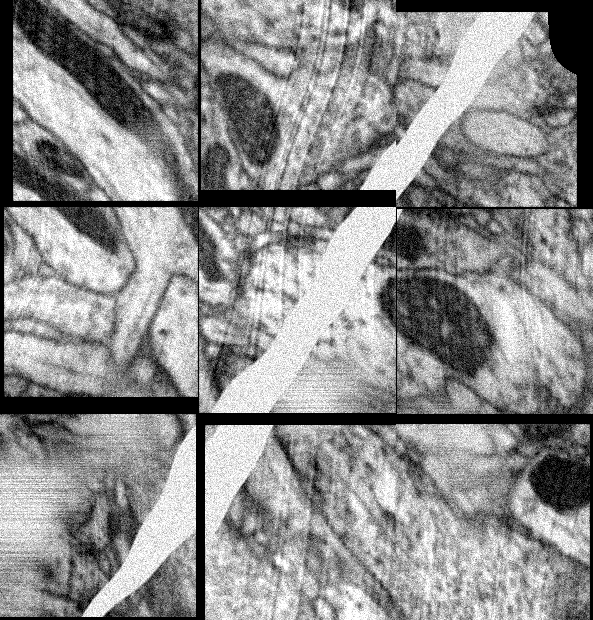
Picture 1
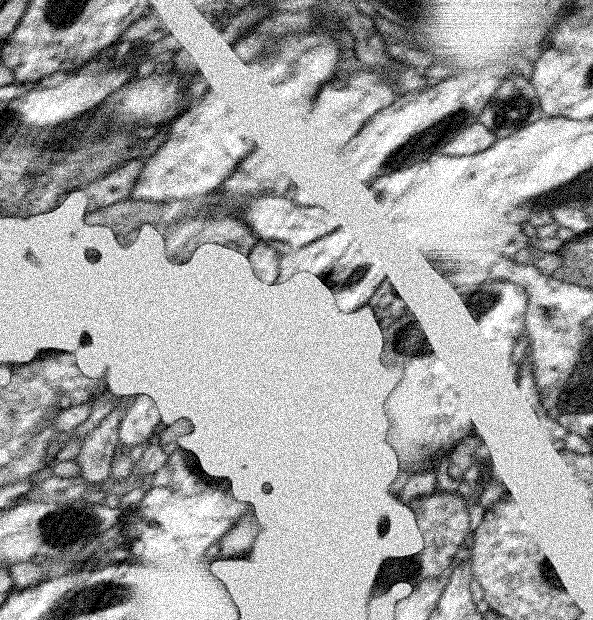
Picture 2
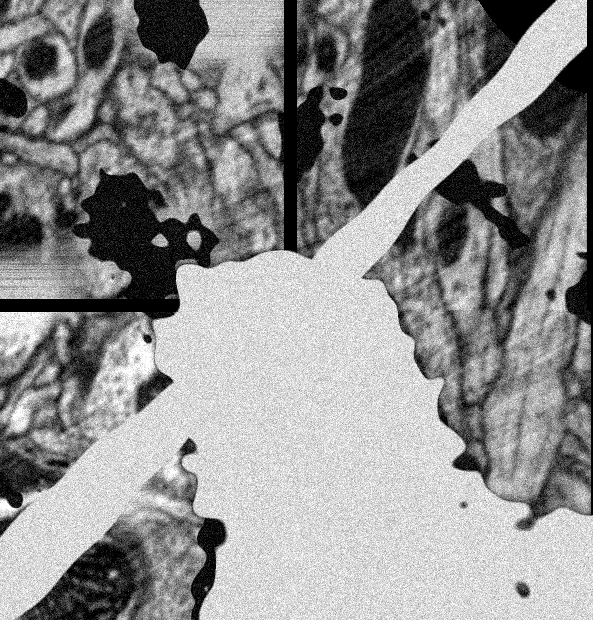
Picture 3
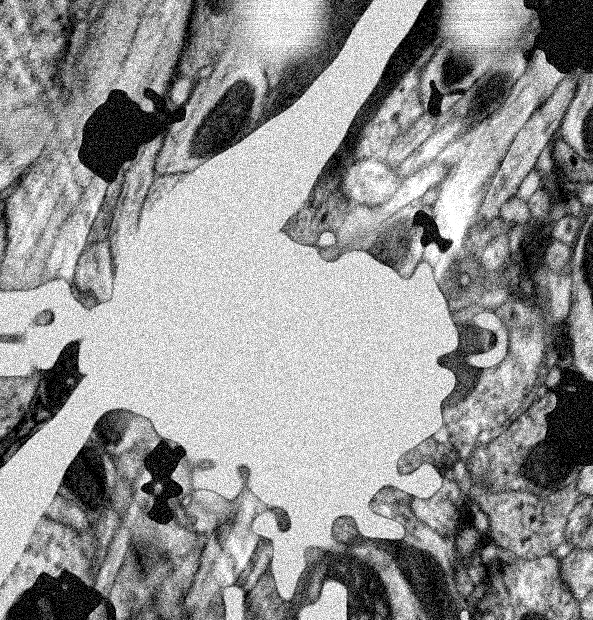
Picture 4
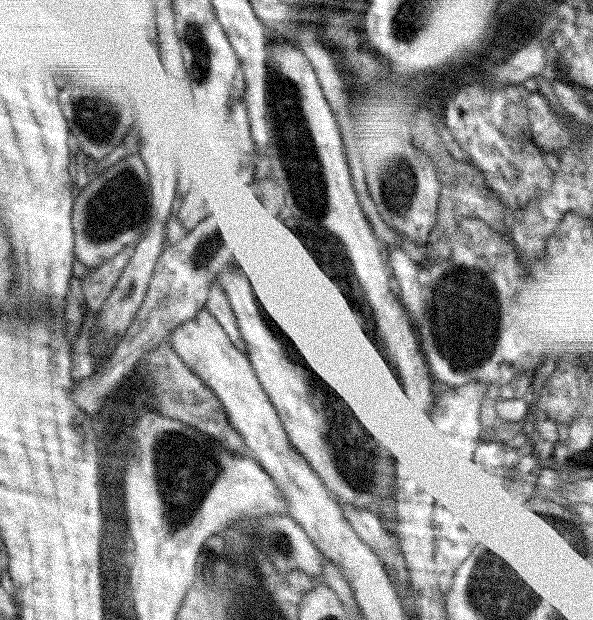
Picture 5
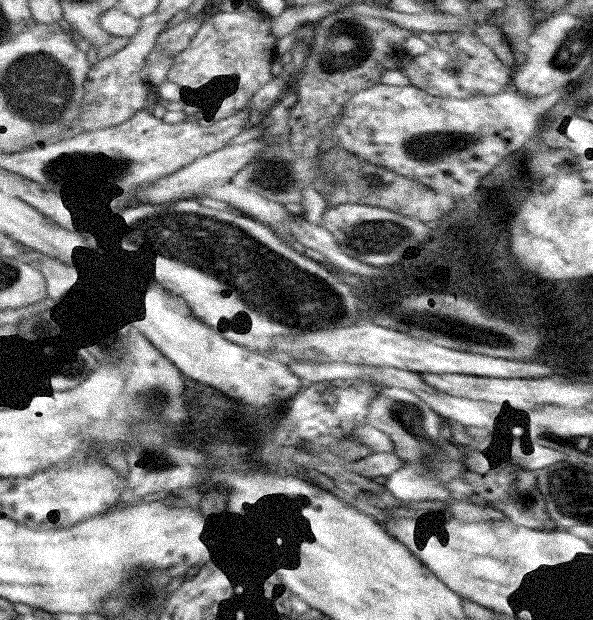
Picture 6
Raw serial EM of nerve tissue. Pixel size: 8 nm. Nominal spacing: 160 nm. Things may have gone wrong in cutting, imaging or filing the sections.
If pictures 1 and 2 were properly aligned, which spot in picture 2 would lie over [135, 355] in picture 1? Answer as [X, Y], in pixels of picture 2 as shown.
[233, 163]

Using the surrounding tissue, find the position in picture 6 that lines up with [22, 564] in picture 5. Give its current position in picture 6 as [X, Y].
[51, 598]

